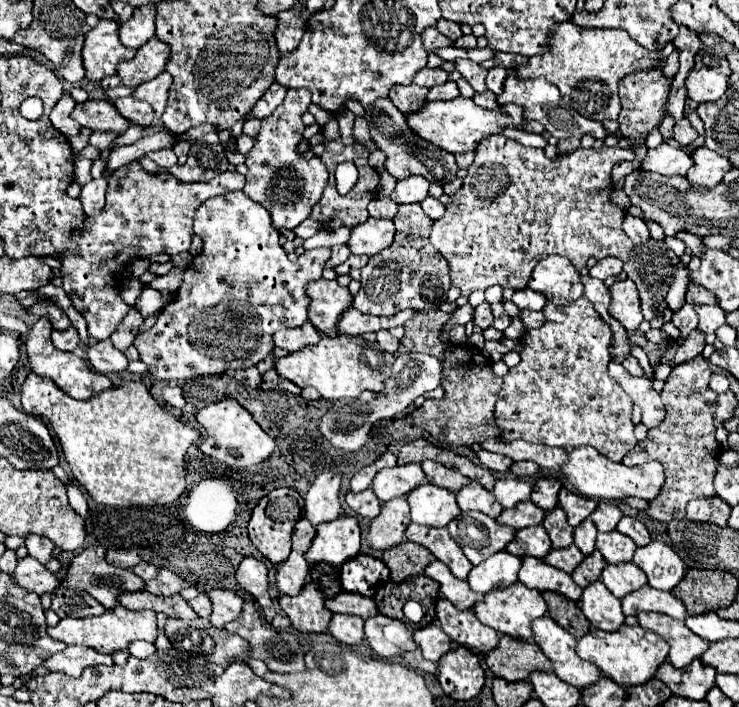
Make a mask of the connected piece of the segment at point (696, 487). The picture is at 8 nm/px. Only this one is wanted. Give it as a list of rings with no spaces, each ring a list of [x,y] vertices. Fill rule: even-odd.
[[[698,354],[694,360],[688,360],[684,364],[678,364],[672,368],[672,374],[666,380],[666,386],[662,390],[662,402],[666,406],[666,418],[660,426],[648,430],[644,442],[638,442],[636,448],[628,454],[630,458],[642,456],[642,462],[658,460],[666,470],[666,484],[662,486],[656,500],[650,502],[650,508],[646,510],[648,516],[654,520],[674,520],[686,516],[686,504],[694,498],[702,496],[714,496],[714,474],[718,468],[720,458],[720,444],[714,438],[716,426],[714,426],[714,412],[716,412],[716,398],[718,394],[708,388],[712,370],[708,360]]]

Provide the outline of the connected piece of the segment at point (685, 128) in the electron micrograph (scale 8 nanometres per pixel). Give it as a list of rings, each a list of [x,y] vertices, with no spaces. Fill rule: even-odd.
[[[682,118],[680,122],[676,122],[676,126],[674,126],[674,140],[676,142],[680,142],[682,146],[688,146],[696,138],[698,138],[698,132],[692,128],[692,124],[690,124],[688,118]]]

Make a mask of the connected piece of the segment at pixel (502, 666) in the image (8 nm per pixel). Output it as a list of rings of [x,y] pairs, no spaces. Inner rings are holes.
[[[506,634],[500,636],[498,646],[486,654],[486,666],[494,676],[506,678],[508,682],[526,680],[534,670],[552,672],[552,662],[534,642],[522,642]]]

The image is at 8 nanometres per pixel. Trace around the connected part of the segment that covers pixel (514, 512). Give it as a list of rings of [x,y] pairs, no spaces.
[[[524,500],[522,504],[514,506],[514,508],[508,508],[508,510],[502,510],[502,514],[496,518],[500,524],[508,524],[512,526],[514,530],[520,530],[520,528],[528,528],[528,526],[536,526],[544,520],[544,514],[542,508],[538,508],[534,502],[530,500]]]

